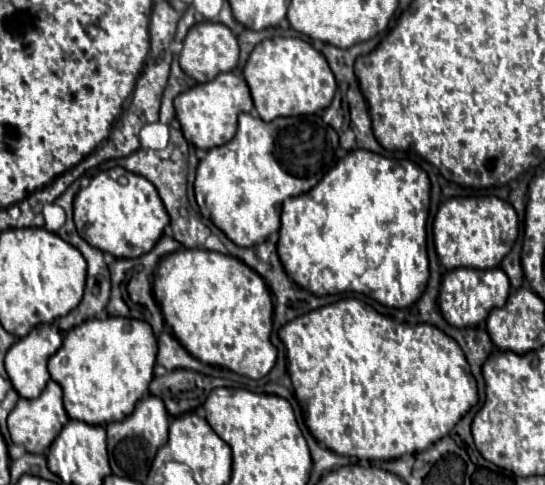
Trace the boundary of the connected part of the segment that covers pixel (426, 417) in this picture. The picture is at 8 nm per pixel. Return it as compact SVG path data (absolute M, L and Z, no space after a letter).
M341 299L337 303L319 307L307 315L301 315L293 321L289 321L287 325L283 325L279 329L279 337L287 347L287 363L289 363L289 377L295 389L295 397L307 405L307 427L313 433L313 437L323 443L325 447L329 447L331 451L339 453L339 455L355 455L359 459L397 459L405 453L417 453L421 449L427 449L431 443L439 441L441 437L445 437L455 423L477 403L477 385L475 379L471 375L469 363L465 359L465 355L461 353L461 347L457 345L457 341L453 341L449 335L445 335L443 331L439 331L437 327L431 324L420 323L415 326L407 325L407 323L395 323L393 319L379 315L373 307L369 307L367 303L359 301L359 299Z

